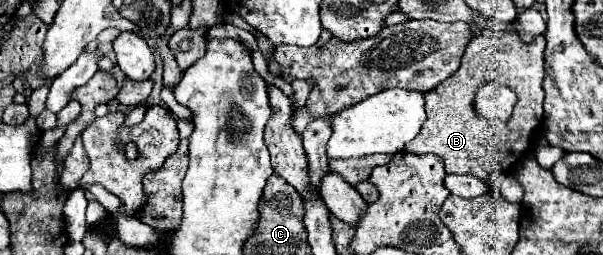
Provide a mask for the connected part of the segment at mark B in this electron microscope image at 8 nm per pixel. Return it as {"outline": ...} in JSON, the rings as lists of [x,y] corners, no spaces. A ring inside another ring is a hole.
{"outline":[[[486,31],[480,37],[474,37],[466,53],[462,57],[460,69],[442,81],[432,93],[426,93],[426,123],[416,139],[412,139],[404,151],[414,155],[434,153],[442,157],[446,165],[446,173],[460,173],[460,175],[474,175],[486,181],[492,187],[490,173],[500,171],[506,173],[512,165],[526,157],[532,141],[536,139],[542,127],[542,79],[544,79],[544,47],[546,37],[540,35],[536,41],[524,45],[518,33],[510,31]],[[486,81],[500,81],[502,85],[510,87],[518,101],[514,105],[512,117],[502,125],[488,121],[486,117],[476,115],[472,109],[472,99],[480,83]]]}

